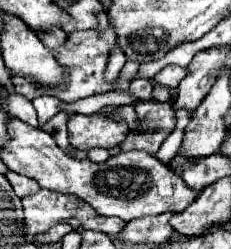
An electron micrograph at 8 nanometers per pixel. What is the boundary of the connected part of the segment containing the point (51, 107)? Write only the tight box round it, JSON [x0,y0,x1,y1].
[32,95,62,125]

